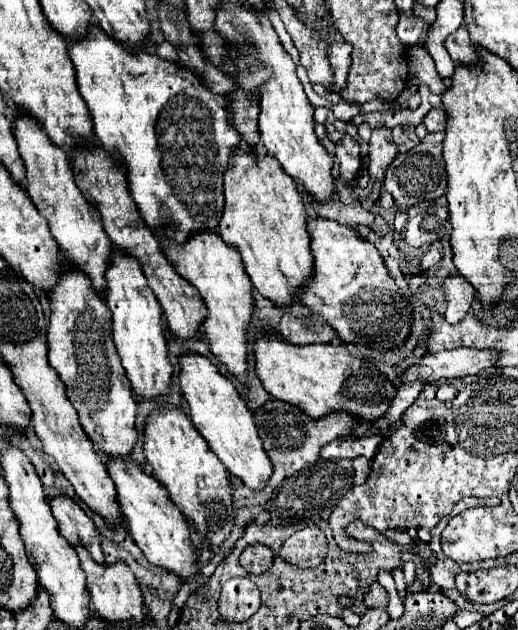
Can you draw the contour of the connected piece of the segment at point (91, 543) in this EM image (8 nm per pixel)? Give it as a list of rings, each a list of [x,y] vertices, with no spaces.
[[[58,496],[50,502],[52,514],[58,522],[60,536],[68,540],[68,544],[76,546],[82,544],[96,562],[104,562],[104,554],[100,548],[100,536],[96,532],[96,526],[92,518],[84,514],[84,510],[70,500],[68,496]]]

